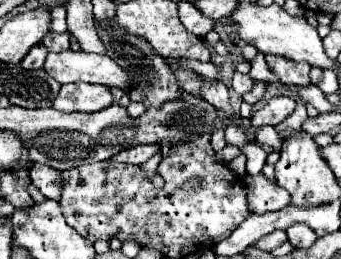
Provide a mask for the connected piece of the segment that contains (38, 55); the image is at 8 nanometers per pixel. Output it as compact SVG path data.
M38 43L28 51L28 55L22 59L20 65L24 69L42 69L42 65L46 61L46 53L48 53L48 49L42 43Z

